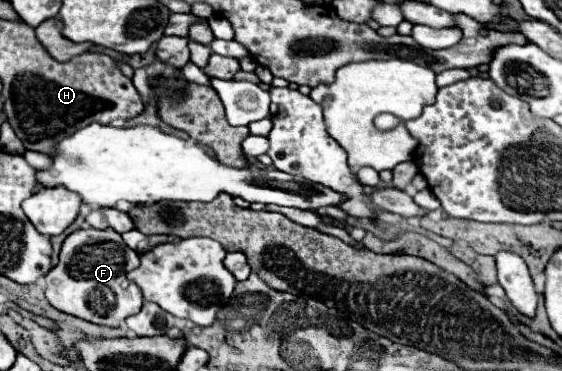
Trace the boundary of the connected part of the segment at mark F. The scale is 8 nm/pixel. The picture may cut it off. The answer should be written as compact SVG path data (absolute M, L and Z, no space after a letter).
M93 227L77 229L65 237L59 251L59 263L45 275L45 295L55 309L91 323L119 327L125 321L135 335L165 335L165 331L175 325L175 317L163 311L159 305L143 301L139 287L127 281L125 273L137 265L139 255L123 243L119 233Z

